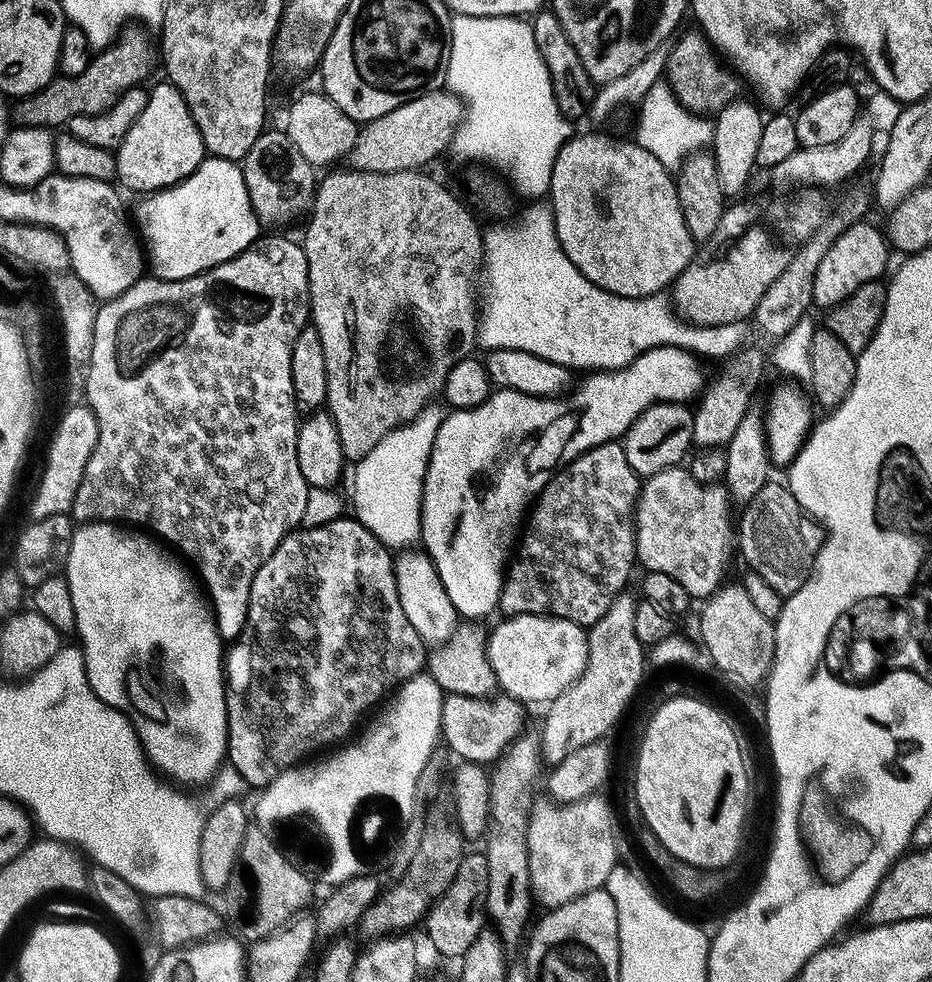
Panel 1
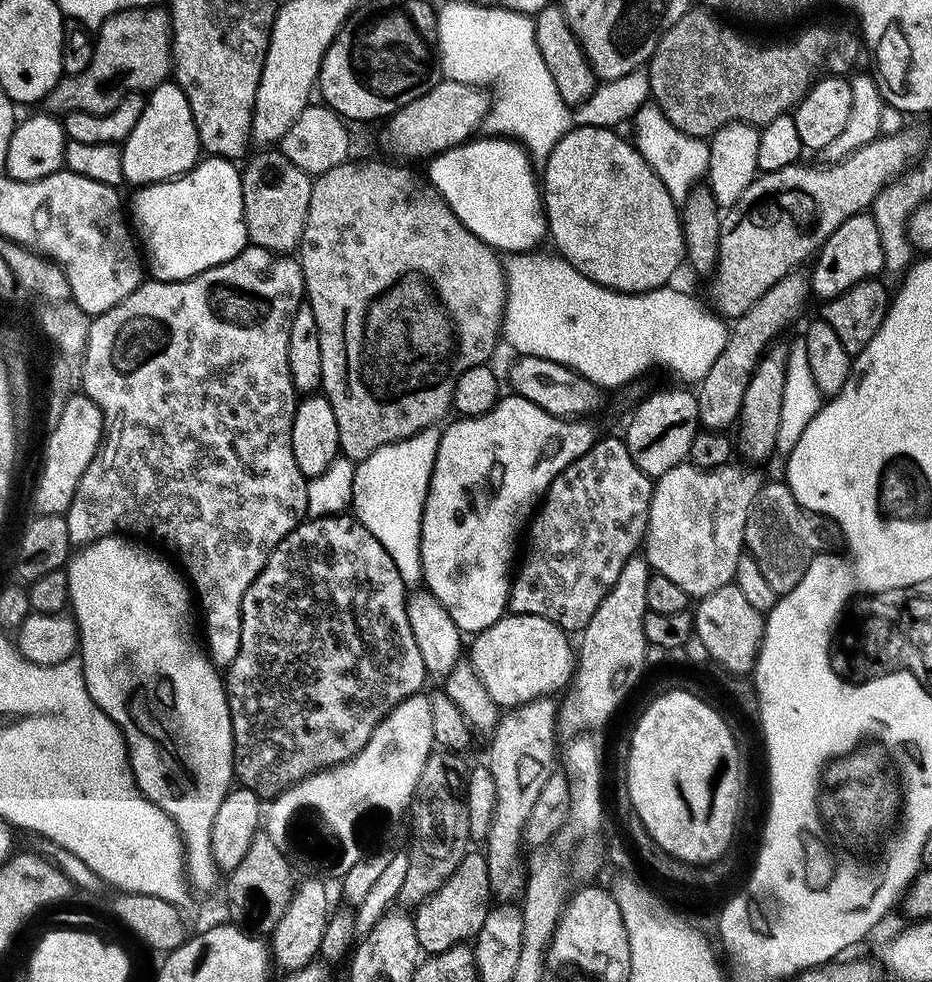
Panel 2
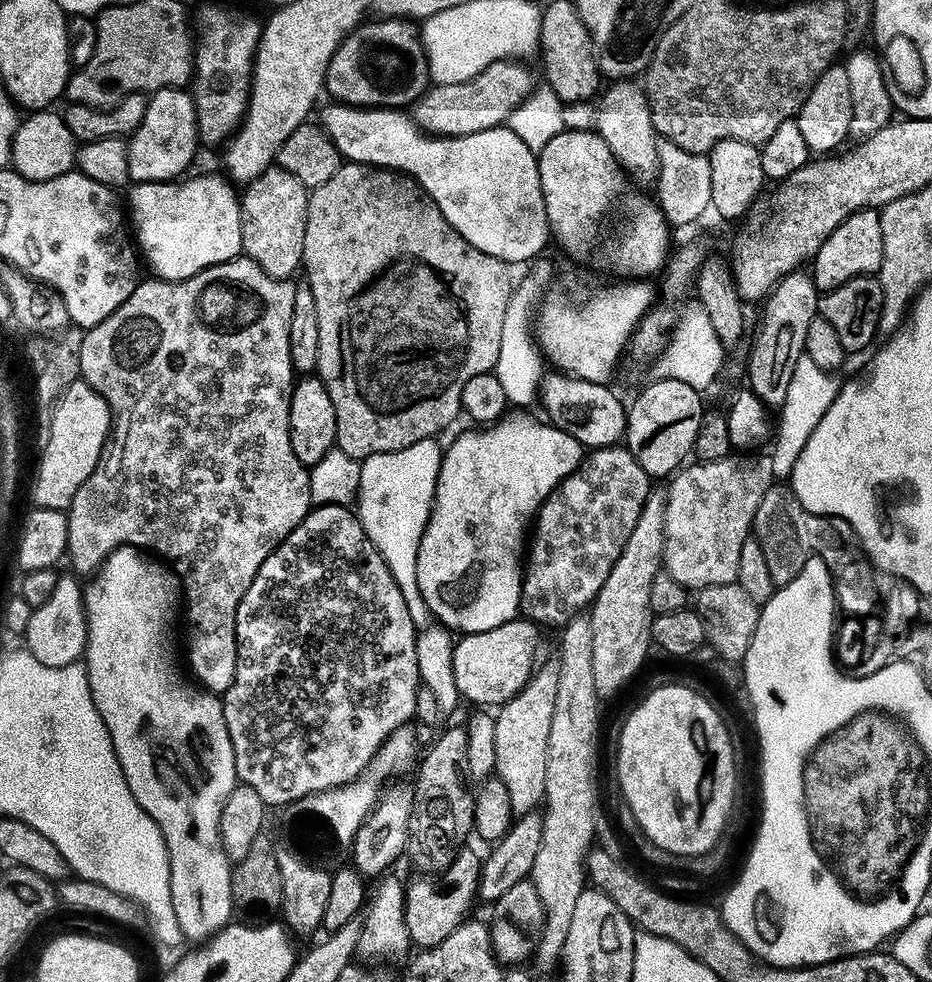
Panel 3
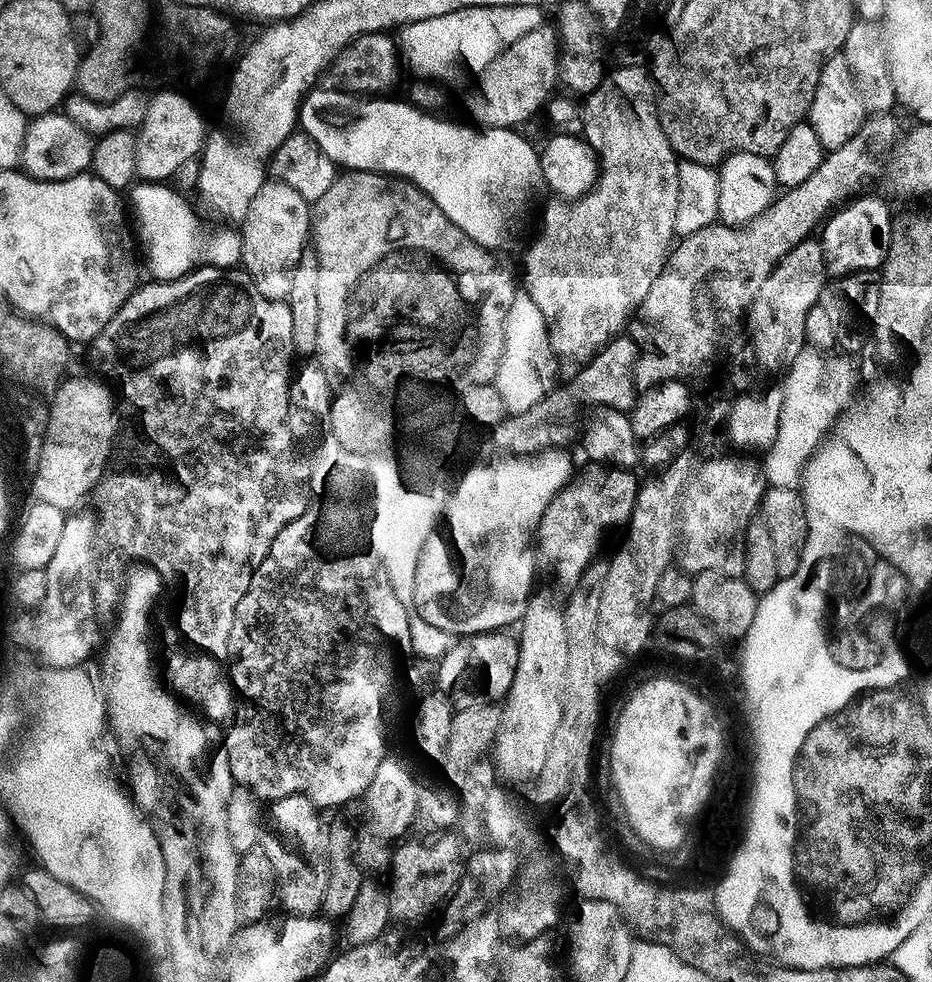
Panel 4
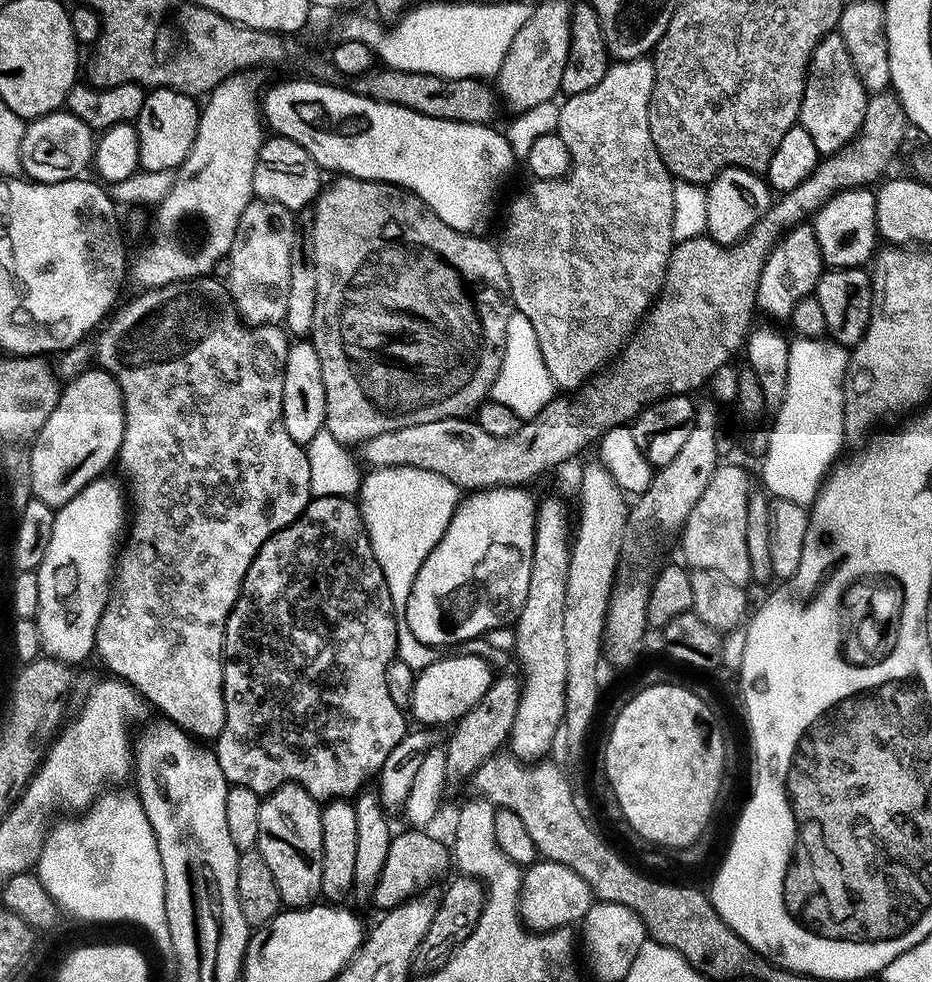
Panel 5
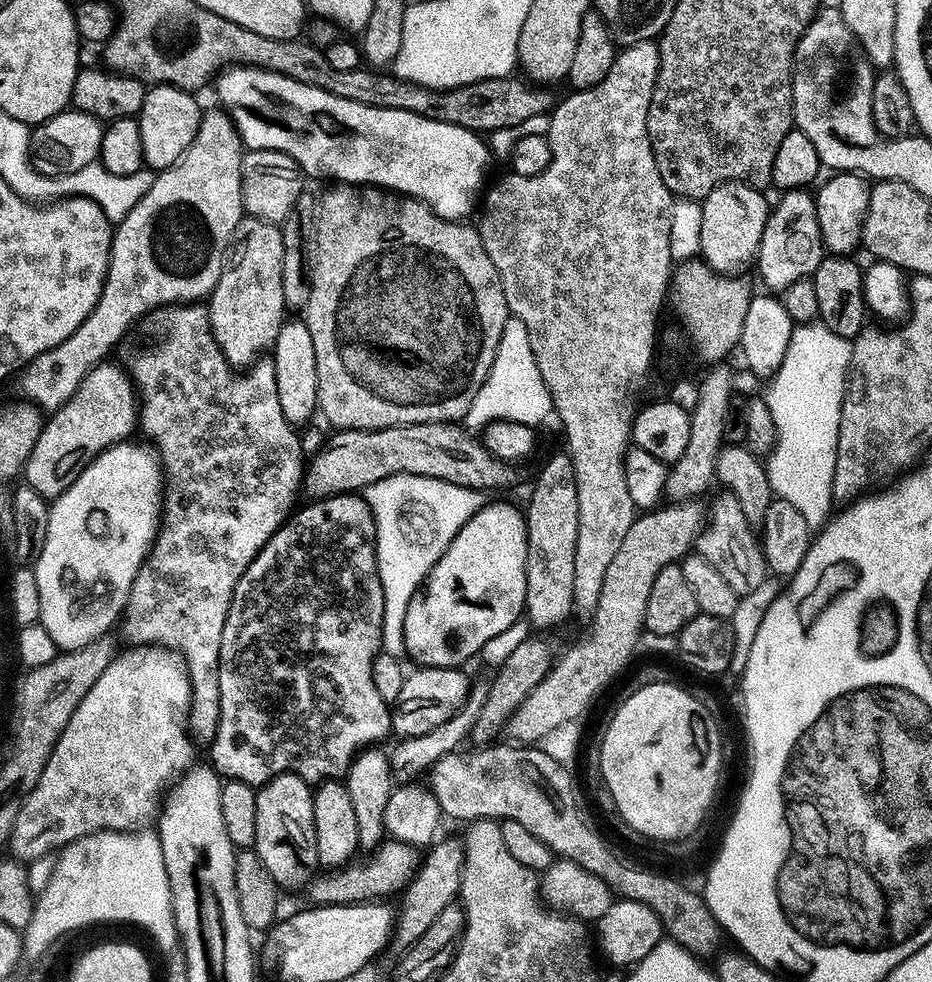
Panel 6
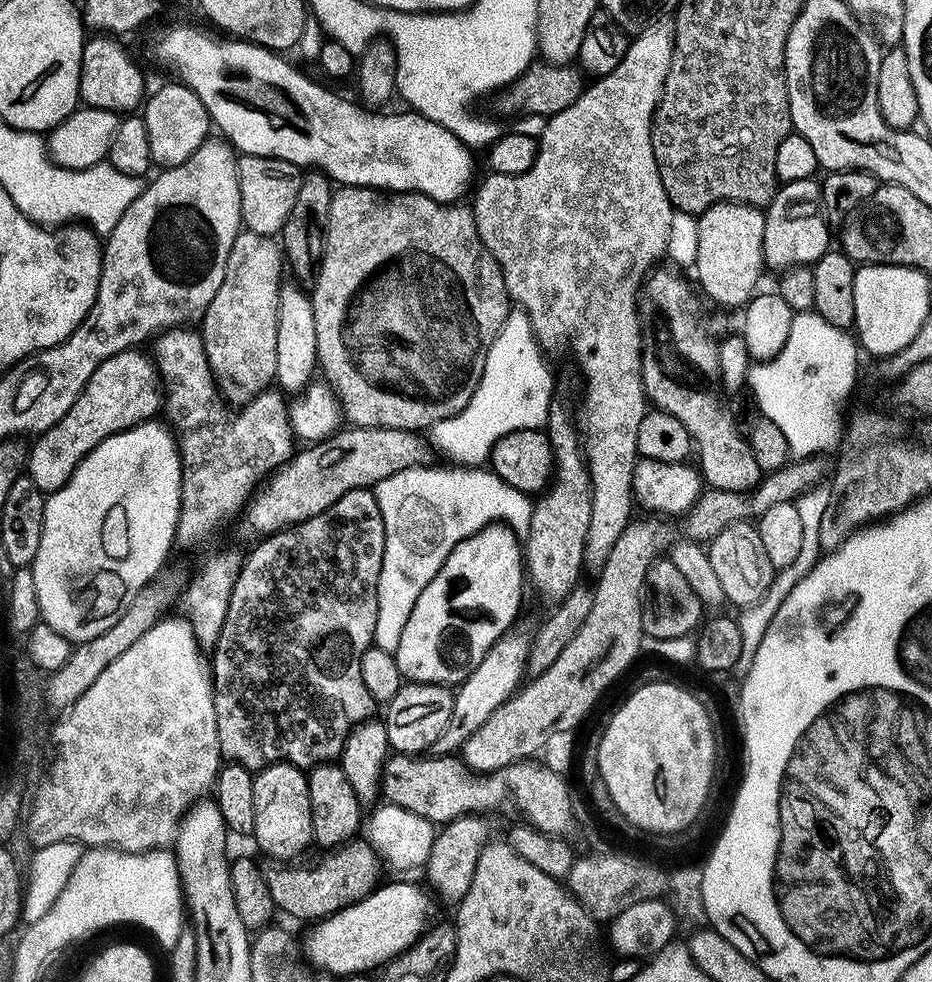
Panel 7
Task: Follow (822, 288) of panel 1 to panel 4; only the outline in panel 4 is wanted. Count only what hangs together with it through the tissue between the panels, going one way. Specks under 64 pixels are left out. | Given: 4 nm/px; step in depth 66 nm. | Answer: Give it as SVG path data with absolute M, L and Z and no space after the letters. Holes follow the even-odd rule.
M883 195L859 196L841 203L823 221L818 239L824 255L824 271L829 277L848 276L851 272L872 272L884 263L884 253L888 251L888 241L894 231L888 204L883 200Z

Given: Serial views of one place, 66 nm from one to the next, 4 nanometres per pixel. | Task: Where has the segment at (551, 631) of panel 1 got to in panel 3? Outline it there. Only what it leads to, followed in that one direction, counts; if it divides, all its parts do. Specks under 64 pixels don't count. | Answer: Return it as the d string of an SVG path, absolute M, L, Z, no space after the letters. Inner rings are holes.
M517 618L502 626L494 626L494 630L470 632L461 635L452 649L452 665L454 666L454 682L458 686L461 697L465 701L476 704L472 706L499 706L510 698L517 696L531 680L536 664L536 651L540 648L541 629L531 620Z

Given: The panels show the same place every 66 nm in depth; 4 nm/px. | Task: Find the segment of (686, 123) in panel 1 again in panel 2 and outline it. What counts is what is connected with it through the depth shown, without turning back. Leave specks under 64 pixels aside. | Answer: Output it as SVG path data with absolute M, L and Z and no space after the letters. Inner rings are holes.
M654 102L645 103L637 111L632 120L633 124L635 130L632 134L632 141L636 149L658 174L662 184L669 190L672 200L682 204L692 189L697 187L707 175L710 158L709 143L703 137L690 136L678 130Z

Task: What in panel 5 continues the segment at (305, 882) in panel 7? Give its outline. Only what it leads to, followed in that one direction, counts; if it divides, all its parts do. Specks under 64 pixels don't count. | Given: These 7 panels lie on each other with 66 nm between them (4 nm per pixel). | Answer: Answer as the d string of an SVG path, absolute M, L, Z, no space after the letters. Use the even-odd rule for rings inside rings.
M428 830L397 831L390 842L390 850L384 859L376 888L370 897L380 910L397 908L417 894L424 894L447 868L450 868L450 848L447 843L435 840Z

